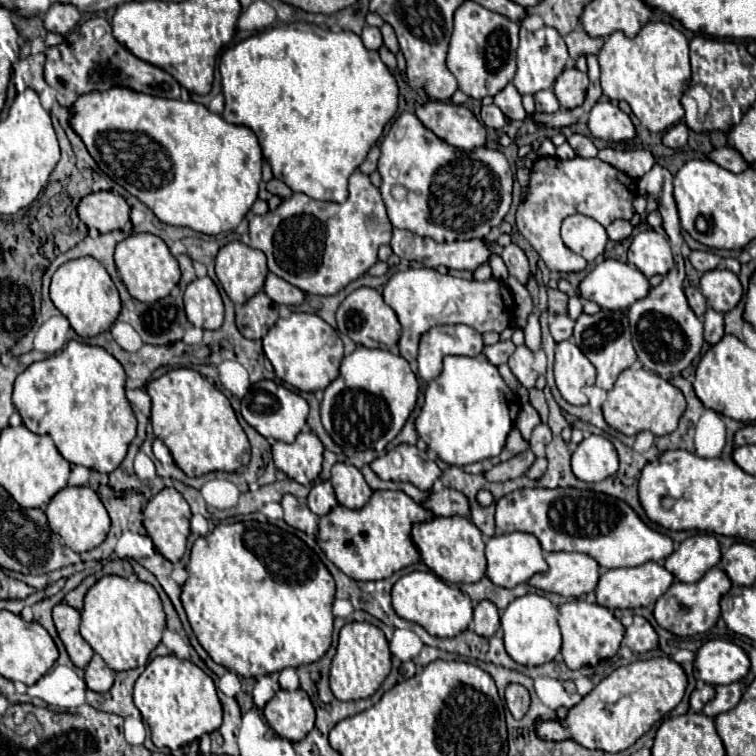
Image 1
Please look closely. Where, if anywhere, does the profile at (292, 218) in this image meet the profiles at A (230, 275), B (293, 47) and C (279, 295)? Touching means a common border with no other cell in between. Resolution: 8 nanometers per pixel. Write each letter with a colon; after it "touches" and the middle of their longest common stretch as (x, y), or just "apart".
A: touches (263, 253)
B: touches (329, 200)
C: touches (288, 282)

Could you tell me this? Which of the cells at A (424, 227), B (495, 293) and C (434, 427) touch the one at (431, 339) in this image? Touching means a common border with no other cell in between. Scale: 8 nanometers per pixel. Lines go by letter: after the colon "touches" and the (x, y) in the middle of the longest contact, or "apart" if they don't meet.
A: apart
B: touches (443, 324)
C: touches (451, 354)

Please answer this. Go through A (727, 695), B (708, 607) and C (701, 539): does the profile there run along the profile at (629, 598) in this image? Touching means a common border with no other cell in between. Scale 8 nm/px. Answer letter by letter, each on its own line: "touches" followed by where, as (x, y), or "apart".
A: apart
B: touches (663, 592)
C: touches (668, 571)

